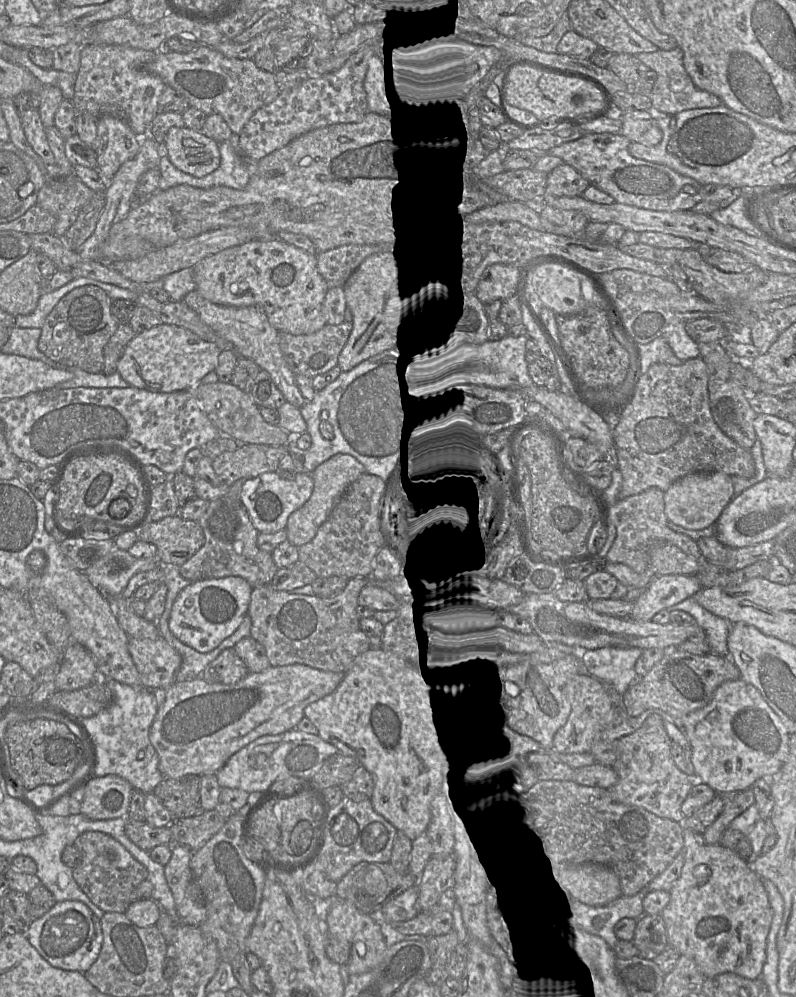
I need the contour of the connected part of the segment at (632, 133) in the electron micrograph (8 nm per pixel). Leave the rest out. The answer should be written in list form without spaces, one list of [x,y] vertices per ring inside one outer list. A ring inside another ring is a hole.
[[[631,110],[620,113],[622,127],[620,133],[631,142],[645,146],[657,145],[662,139],[658,121],[646,110]]]

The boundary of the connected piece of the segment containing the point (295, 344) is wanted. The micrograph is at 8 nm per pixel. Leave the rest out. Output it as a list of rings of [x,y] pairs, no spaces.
[[[344,321],[339,325],[326,324],[320,330],[307,335],[292,335],[279,332],[278,342],[283,357],[295,375],[313,378],[324,374],[338,365],[338,357],[352,331],[352,322]]]

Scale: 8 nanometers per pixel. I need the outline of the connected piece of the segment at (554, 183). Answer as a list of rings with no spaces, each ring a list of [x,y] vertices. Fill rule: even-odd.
[[[563,162],[548,173],[546,193],[557,197],[581,196],[589,185],[574,167]]]

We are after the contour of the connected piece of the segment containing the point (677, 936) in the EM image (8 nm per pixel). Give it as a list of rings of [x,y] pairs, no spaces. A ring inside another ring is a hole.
[[[683,829],[682,833],[684,864],[679,878],[674,882],[669,891],[670,900],[660,913],[666,927],[669,945],[673,946],[680,955],[692,958],[706,978],[725,972],[732,972],[748,979],[762,978],[761,975],[767,957],[767,938],[773,919],[772,908],[762,878],[751,868],[747,861],[743,860],[731,849],[722,846],[720,843],[707,845],[703,842],[701,834],[697,834],[689,829]]]

